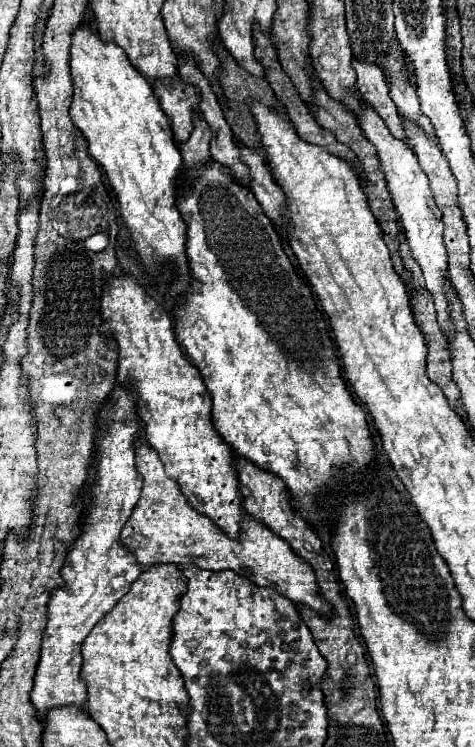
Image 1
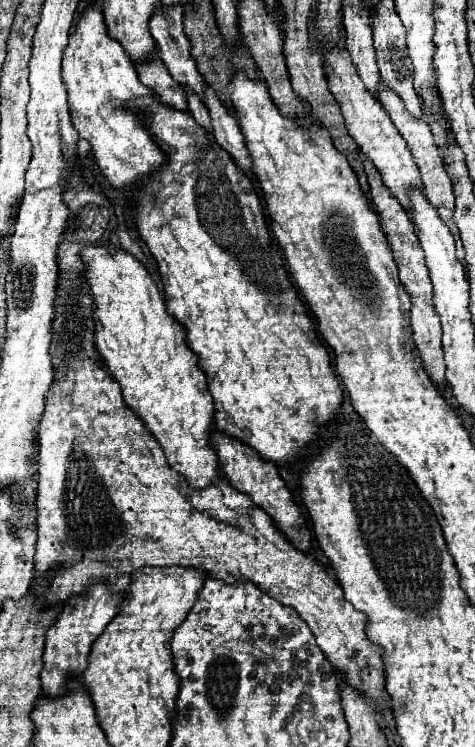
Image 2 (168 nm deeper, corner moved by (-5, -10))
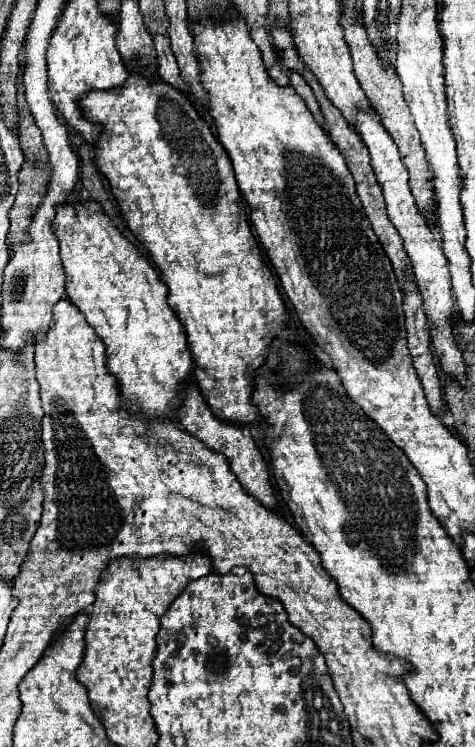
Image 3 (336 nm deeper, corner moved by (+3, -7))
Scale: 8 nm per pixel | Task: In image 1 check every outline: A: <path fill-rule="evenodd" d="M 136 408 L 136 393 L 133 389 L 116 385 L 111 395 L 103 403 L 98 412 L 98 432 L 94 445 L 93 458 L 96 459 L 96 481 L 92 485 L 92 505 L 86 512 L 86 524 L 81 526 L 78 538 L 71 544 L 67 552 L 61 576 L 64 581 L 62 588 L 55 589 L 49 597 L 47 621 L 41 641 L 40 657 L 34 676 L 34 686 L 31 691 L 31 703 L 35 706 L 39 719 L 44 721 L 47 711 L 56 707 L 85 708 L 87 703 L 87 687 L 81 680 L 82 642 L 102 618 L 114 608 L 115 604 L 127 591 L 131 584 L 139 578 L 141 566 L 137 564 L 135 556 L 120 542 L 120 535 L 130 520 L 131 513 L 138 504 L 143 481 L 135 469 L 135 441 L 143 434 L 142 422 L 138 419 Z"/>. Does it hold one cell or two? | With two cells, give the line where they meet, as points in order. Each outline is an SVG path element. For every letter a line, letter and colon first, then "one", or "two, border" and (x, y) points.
A: one

